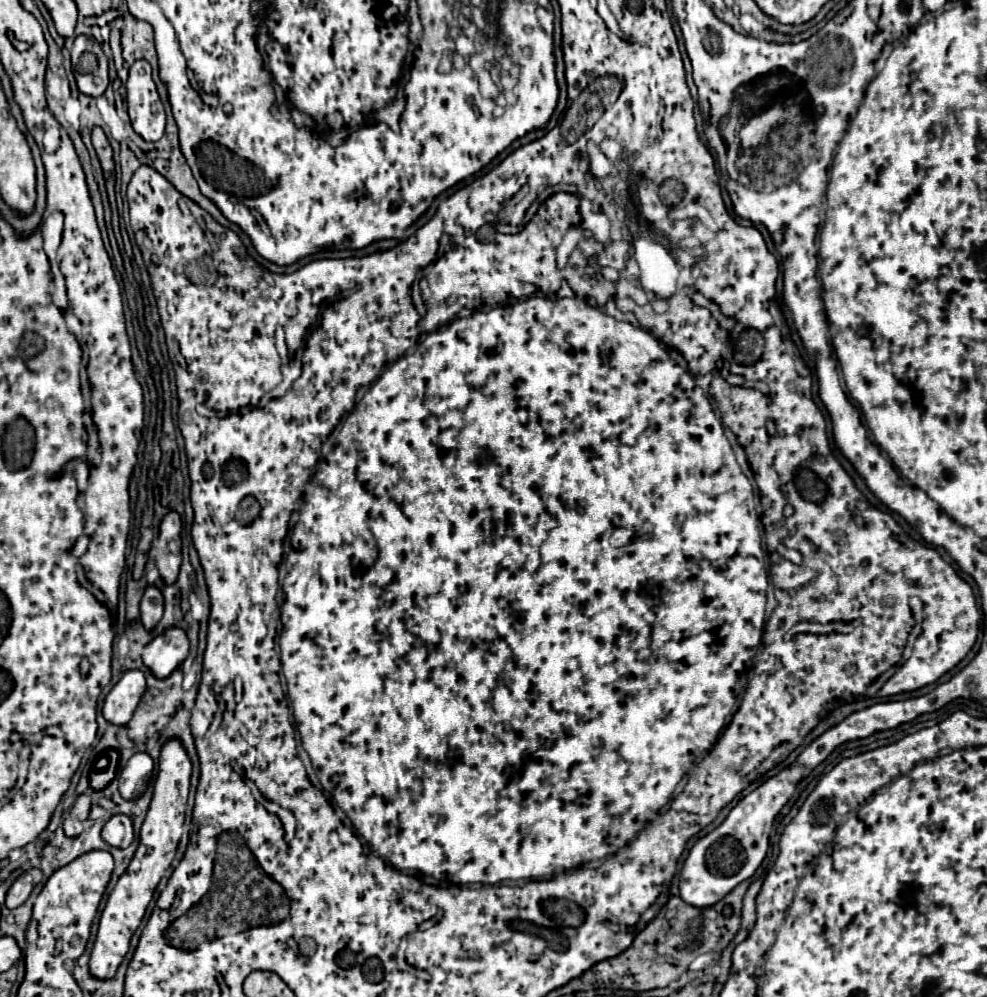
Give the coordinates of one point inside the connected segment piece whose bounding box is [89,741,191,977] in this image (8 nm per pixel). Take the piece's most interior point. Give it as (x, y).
(161, 831)

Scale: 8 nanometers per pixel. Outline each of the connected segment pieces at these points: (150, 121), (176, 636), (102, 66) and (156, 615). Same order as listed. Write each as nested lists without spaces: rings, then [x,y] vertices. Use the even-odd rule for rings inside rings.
[[[137,60],[129,71],[127,107],[133,129],[145,141],[157,141],[165,131],[165,109],[155,91],[152,68],[146,60]]]
[[[171,627],[155,637],[143,651],[143,663],[157,679],[169,677],[189,655],[189,639],[183,629]]]
[[[87,35],[75,37],[71,61],[79,91],[91,97],[101,97],[110,82],[108,58],[101,51],[101,45]]]
[[[149,585],[141,599],[141,623],[147,631],[151,631],[163,617],[163,595],[157,587]]]

